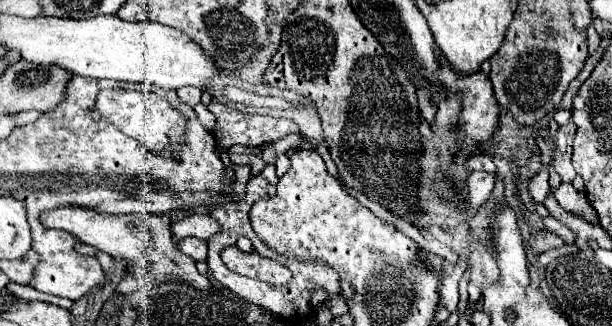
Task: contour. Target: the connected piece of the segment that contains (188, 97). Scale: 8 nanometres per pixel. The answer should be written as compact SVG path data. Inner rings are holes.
M195 86L179 88L179 90L177 90L177 96L181 98L181 102L189 104L191 108L195 108L195 106L201 102L201 88L195 88Z

